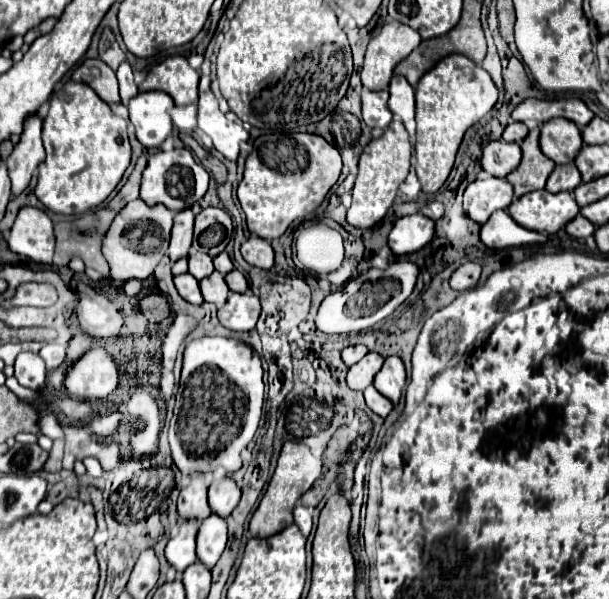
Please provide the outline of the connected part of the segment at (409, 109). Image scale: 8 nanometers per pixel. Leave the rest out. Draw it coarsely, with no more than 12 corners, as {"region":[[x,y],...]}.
{"region":[[393,76],[389,110],[403,120],[415,116],[415,92],[405,76]]}

